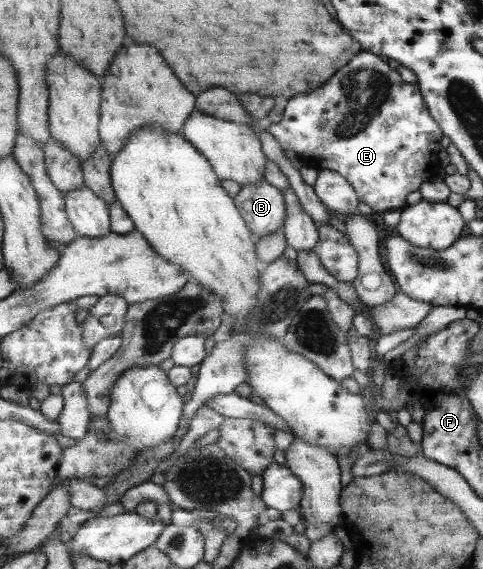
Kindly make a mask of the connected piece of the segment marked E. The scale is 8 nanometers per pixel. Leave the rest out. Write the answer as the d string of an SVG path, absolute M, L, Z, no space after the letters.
M362 51L335 71L320 87L286 100L281 120L272 123L266 130L283 150L295 152L299 165L316 171L327 169L340 173L356 188L360 201L374 212L400 210L401 206L406 206L405 194L418 190L421 182L437 180L443 172L443 166L437 162L443 132L428 108L423 106L421 95L417 84L404 82L397 71L389 67L386 59Z

